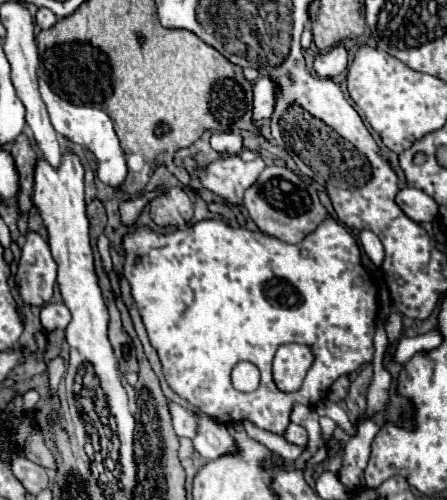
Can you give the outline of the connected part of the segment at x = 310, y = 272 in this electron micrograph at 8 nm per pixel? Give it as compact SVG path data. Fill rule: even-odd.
M333 218L323 220L317 230L299 244L287 244L249 228L231 228L221 220L201 220L191 225L158 235L145 224L135 224L121 240L125 252L123 276L131 284L131 296L143 318L149 342L159 354L165 380L173 392L223 424L247 418L259 428L283 434L295 402L313 406L323 400L323 394L339 376L351 374L373 360L378 289L361 266L357 240ZM289 342L307 344L315 360L299 392L279 394L271 376L271 362L275 350ZM241 360L253 362L261 370L261 384L255 392L245 394L233 390L231 370Z

